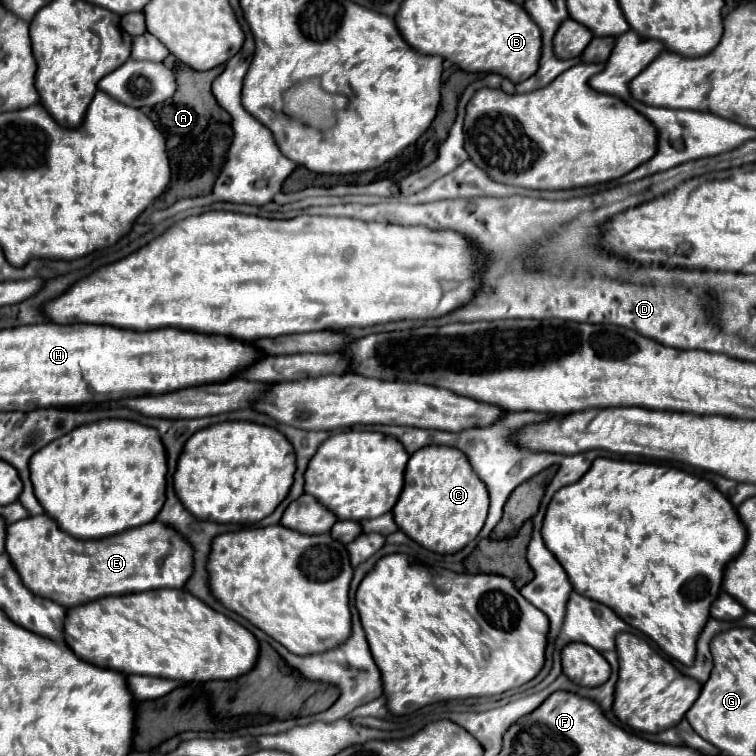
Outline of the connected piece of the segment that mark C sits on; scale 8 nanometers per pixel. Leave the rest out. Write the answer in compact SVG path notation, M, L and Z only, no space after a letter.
M427 445L427 447L419 449L415 455L409 455L407 469L405 469L405 485L393 507L393 517L395 517L397 527L407 537L417 541L421 547L425 547L433 553L461 551L481 531L485 517L487 517L487 509L489 509L487 487L477 477L477 473L471 469L467 457L459 449L443 447L443 445Z

